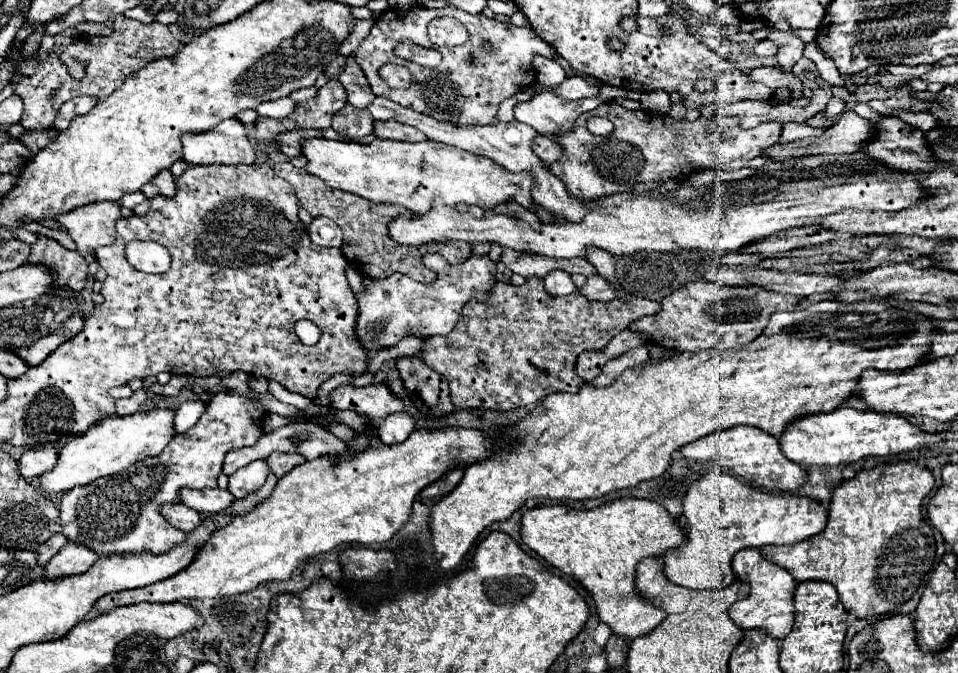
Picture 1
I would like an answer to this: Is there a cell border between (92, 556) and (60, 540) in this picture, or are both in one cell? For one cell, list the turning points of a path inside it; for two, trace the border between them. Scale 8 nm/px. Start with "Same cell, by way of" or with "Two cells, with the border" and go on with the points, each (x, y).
Two cells, with the border (43, 568), (69, 540)

